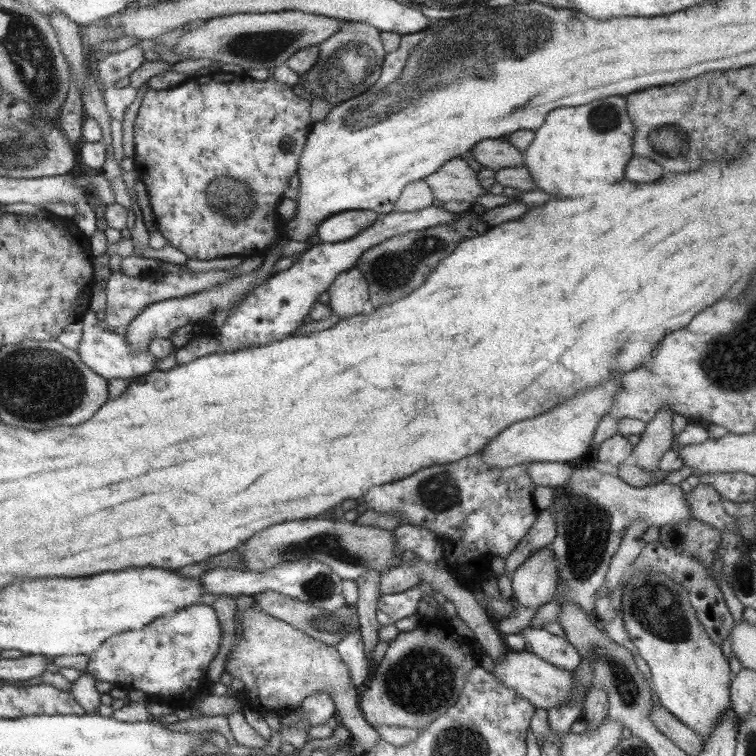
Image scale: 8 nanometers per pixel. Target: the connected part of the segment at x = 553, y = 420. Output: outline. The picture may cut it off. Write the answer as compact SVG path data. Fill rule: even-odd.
M612 373L612 377L604 384L576 393L576 397L564 399L556 407L530 420L516 422L508 426L502 434L498 434L492 442L488 442L480 455L490 469L510 467L523 462L570 462L583 457L593 444L593 434L604 414L612 408L614 396L623 390L621 373Z

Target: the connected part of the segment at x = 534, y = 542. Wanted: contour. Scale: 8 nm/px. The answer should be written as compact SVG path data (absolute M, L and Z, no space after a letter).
M552 509L540 510L536 522L530 530L522 537L522 540L512 549L512 553L506 557L506 571L503 574L511 575L518 566L530 556L532 550L544 548L552 544L556 533L556 521Z

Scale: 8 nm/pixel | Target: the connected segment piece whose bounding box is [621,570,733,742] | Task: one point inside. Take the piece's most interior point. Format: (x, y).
(691, 677)

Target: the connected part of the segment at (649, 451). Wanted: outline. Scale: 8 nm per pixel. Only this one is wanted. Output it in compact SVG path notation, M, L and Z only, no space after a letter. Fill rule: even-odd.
M664 405L660 407L660 411L654 415L654 418L647 422L640 441L633 446L638 467L648 471L656 471L660 468L658 461L666 451L672 449L672 444L675 442L672 416L674 411L670 409L670 405Z

